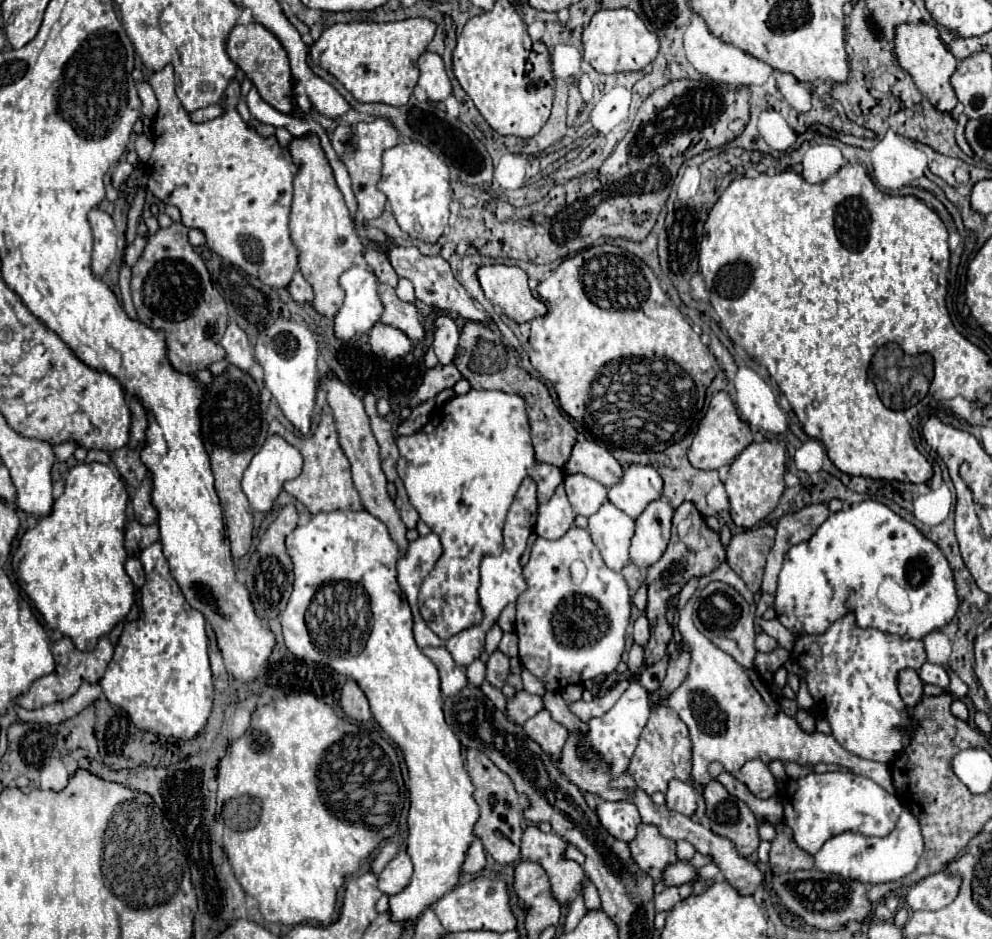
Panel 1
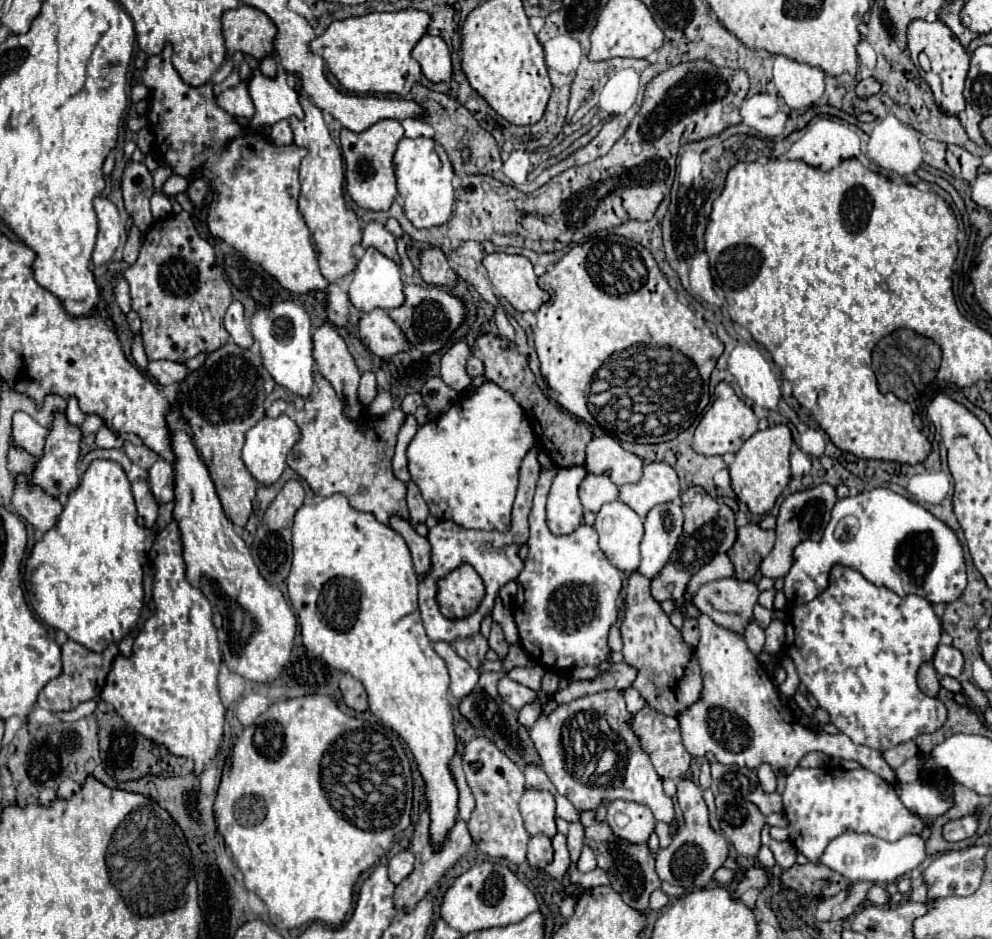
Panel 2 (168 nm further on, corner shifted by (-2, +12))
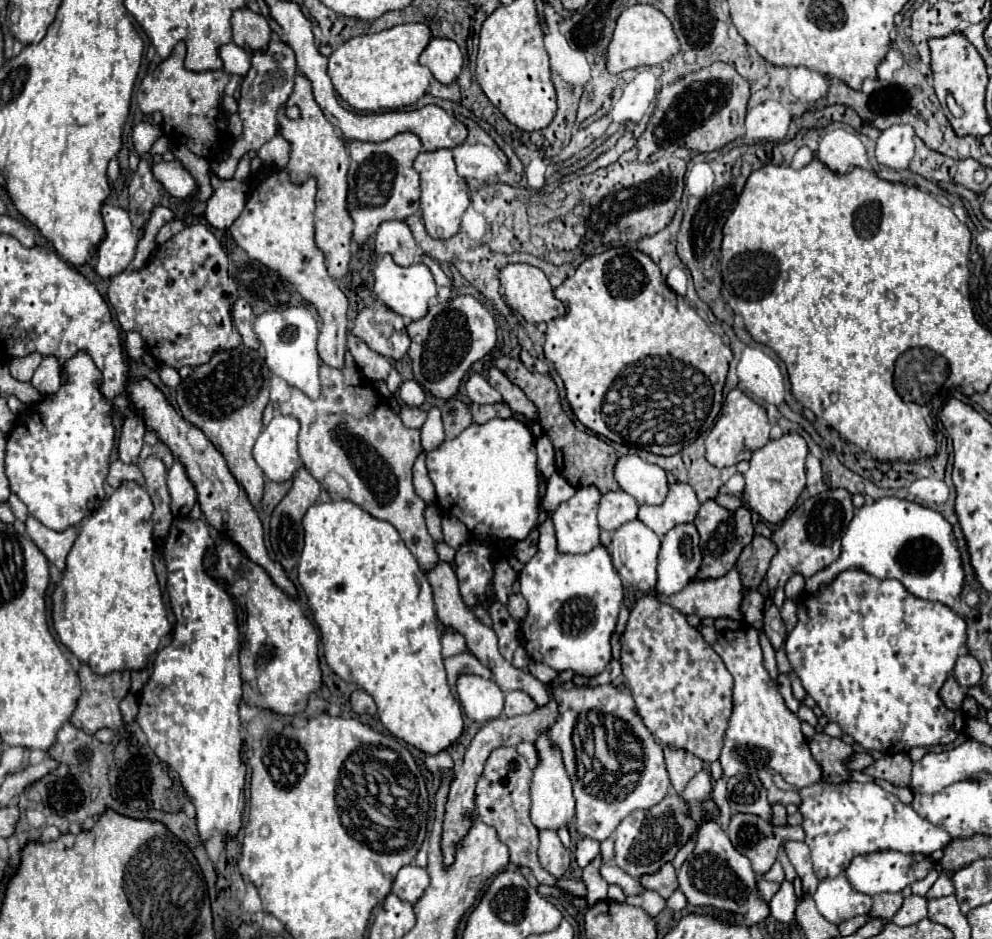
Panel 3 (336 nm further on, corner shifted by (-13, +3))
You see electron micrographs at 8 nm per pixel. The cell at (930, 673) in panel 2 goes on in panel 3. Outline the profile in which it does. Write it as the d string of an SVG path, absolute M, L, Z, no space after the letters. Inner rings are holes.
M950 676L950 678L946 680L946 684L942 686L940 696L942 696L942 702L946 704L946 708L958 710L958 708L962 706L962 700L966 698L966 690Z

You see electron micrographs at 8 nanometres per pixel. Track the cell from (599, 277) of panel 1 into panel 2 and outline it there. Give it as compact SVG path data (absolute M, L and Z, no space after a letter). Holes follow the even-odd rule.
M607 235L601 239L591 239L583 245L575 245L571 251L567 251L551 271L539 277L539 287L549 291L551 299L549 303L543 303L539 311L535 313L537 325L533 327L535 335L535 351L539 355L539 367L541 375L549 385L549 397L555 399L561 407L577 415L589 425L601 427L607 435L611 435L617 441L633 441L633 443L663 443L675 439L679 431L685 431L697 417L701 417L709 405L709 375L717 363L717 359L723 353L721 341L709 331L703 319L697 319L695 313L683 305L677 297L677 293L669 287L665 275L661 273L659 265L655 263L653 255L641 245L631 239L623 239L621 235ZM651 345L651 347L649 347ZM623 351L623 357L611 357L613 353Z

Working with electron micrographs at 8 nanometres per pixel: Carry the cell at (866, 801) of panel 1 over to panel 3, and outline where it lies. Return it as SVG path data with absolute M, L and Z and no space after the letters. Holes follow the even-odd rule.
M820 780L818 784L802 788L800 796L800 812L804 816L802 828L812 852L814 872L820 880L844 872L858 854L896 850L904 854L930 856L934 850L946 848L950 842L946 830L918 816L910 804L902 804L894 794L888 794L878 784L860 784L852 780L846 784L826 784Z

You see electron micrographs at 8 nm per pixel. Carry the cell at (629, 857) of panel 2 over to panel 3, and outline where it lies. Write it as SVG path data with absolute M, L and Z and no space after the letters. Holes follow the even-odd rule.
M666 864L666 868L662 868L662 872L656 872L654 876L644 876L642 884L646 886L646 890L654 890L660 896L670 896L674 890L678 890L678 878L676 878L676 870L672 864Z

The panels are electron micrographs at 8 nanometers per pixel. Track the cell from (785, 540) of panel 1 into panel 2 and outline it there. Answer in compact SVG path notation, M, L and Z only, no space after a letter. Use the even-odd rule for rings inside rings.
M823 483L823 485L817 485L817 487L811 487L811 489L803 489L803 491L797 491L793 495L787 495L781 503L781 509L779 509L779 515L777 515L777 527L775 527L775 533L777 533L777 541L775 541L775 547L773 551L763 559L759 571L763 577L771 577L771 579L779 579L779 577L785 577L787 571L791 569L791 551L795 549L795 545L803 539L821 539L823 535L823 529L827 525L827 519L831 515L831 509L833 505L837 503L837 497L835 497L835 487Z

